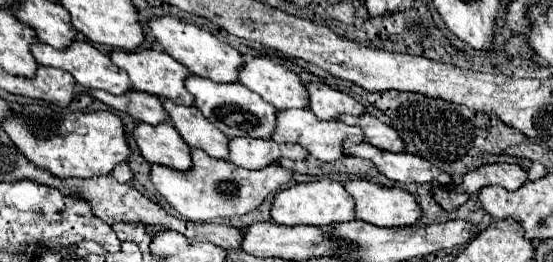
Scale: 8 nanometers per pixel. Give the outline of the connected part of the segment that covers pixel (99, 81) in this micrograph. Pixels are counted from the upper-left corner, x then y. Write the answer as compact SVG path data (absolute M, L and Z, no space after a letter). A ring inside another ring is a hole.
M34 41L30 47L32 47L30 51L32 51L36 63L40 63L40 65L50 65L50 67L58 67L58 69L68 71L68 73L70 73L82 87L86 87L86 89L104 89L104 91L114 93L114 95L122 95L122 93L126 93L126 91L132 89L128 75L122 73L122 69L118 69L118 67L108 59L106 53L98 51L98 49L96 49L94 45L90 45L88 41L72 41L72 45L68 45L68 47L62 49L62 51L60 51L60 49L54 49L54 47L46 45L46 43L40 43L40 41Z

